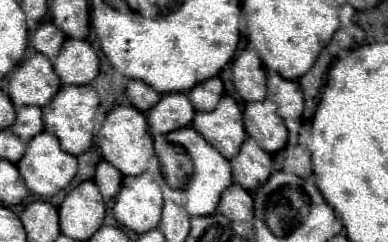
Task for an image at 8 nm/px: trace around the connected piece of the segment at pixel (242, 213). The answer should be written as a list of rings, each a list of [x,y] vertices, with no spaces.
[[[237,182],[227,186],[221,194],[221,204],[219,210],[229,218],[229,220],[239,220],[239,222],[249,222],[251,218],[251,208],[253,208],[253,198],[251,194],[241,188]]]

